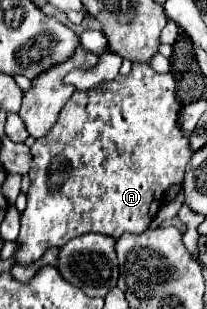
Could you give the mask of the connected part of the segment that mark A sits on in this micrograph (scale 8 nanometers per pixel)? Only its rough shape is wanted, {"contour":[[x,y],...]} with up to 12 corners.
{"contour":[[173,75],[75,91],[31,145],[17,263],[145,233],[191,159]]}

